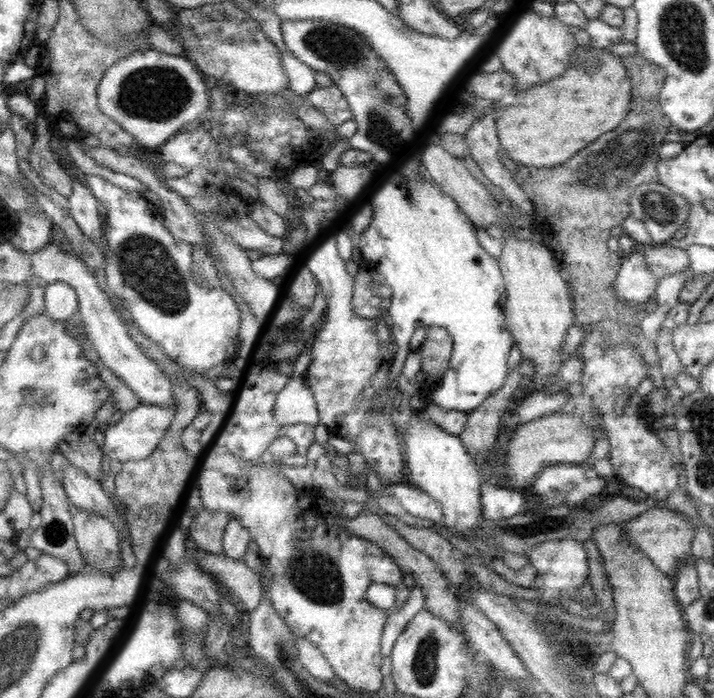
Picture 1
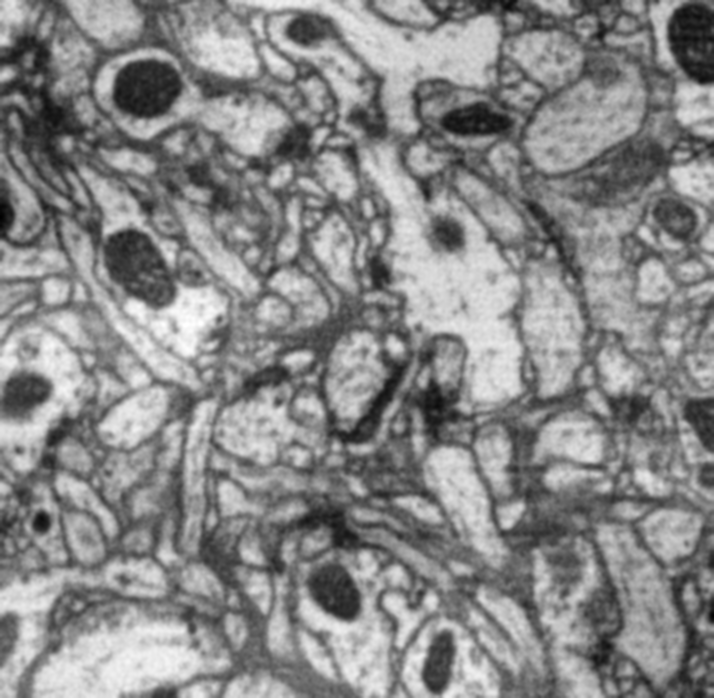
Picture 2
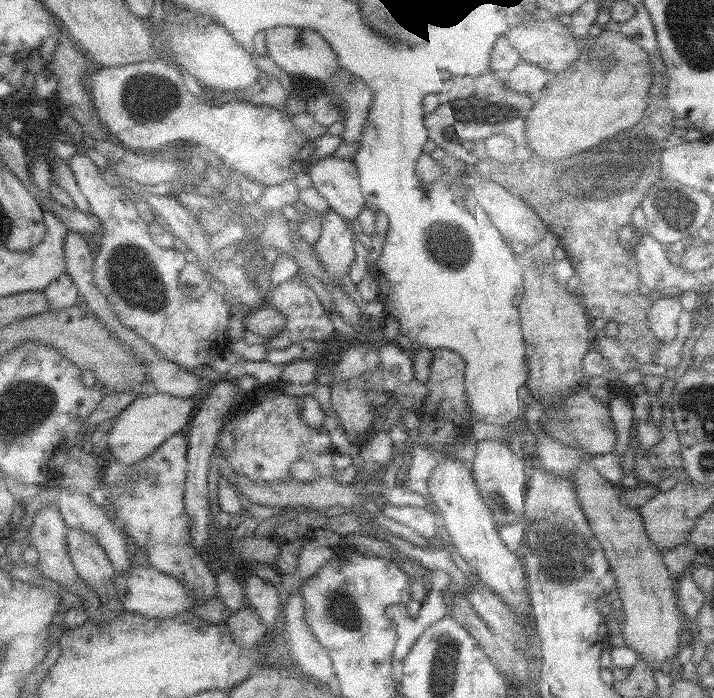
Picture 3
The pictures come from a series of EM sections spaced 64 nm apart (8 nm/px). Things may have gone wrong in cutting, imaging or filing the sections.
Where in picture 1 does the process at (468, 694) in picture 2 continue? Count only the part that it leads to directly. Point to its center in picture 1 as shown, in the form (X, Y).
(431, 661)

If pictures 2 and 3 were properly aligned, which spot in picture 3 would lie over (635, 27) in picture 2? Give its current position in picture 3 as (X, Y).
(633, 15)

